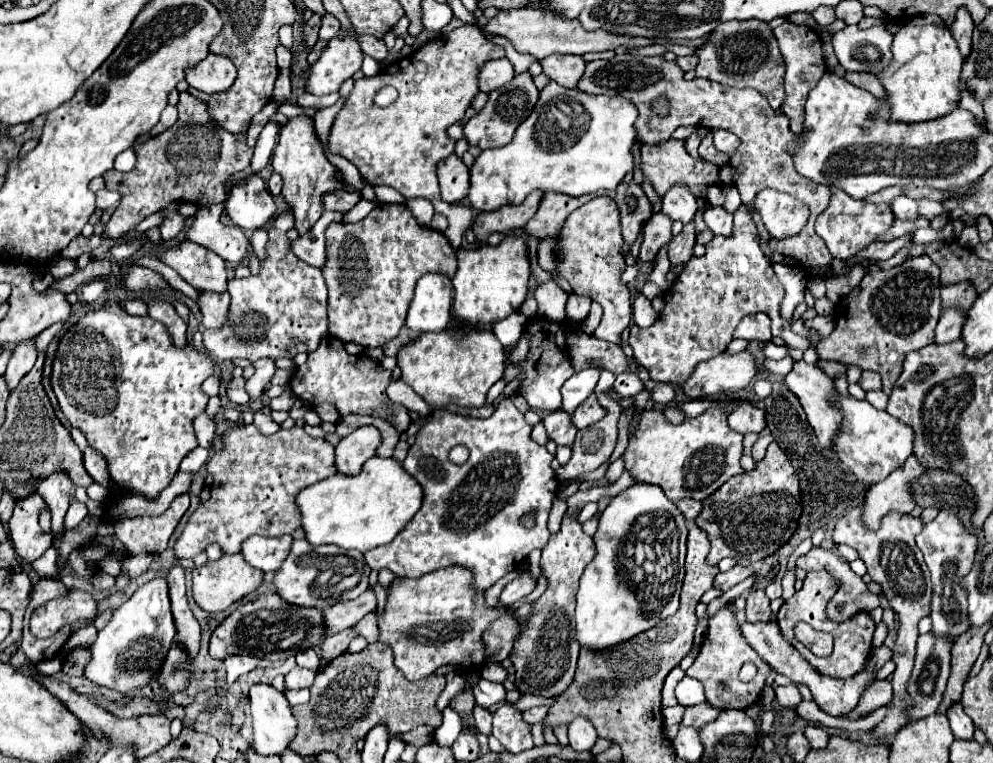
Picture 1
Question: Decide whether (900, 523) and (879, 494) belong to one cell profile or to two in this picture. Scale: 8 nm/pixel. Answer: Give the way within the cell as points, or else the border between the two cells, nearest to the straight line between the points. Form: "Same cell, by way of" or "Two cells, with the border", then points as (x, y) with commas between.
Two cells, with the border (862, 501), (865, 505), (862, 521), (869, 530), (878, 530), (881, 520), (890, 511), (910, 513)

